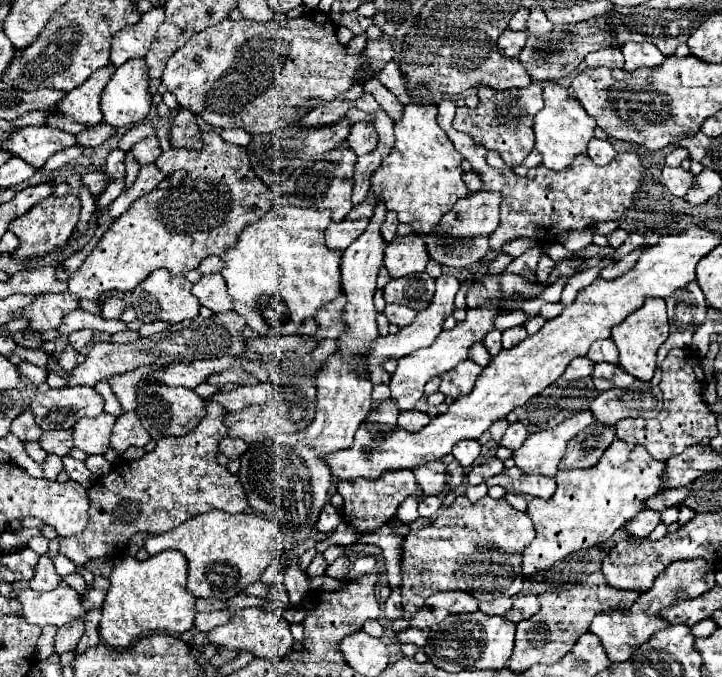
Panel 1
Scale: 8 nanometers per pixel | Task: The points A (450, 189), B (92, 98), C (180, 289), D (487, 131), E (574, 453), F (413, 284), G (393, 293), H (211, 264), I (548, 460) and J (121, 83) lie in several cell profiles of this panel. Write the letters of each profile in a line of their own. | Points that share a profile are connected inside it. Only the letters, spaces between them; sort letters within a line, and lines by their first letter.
A
B
C
D
E
F G
H
I
J

